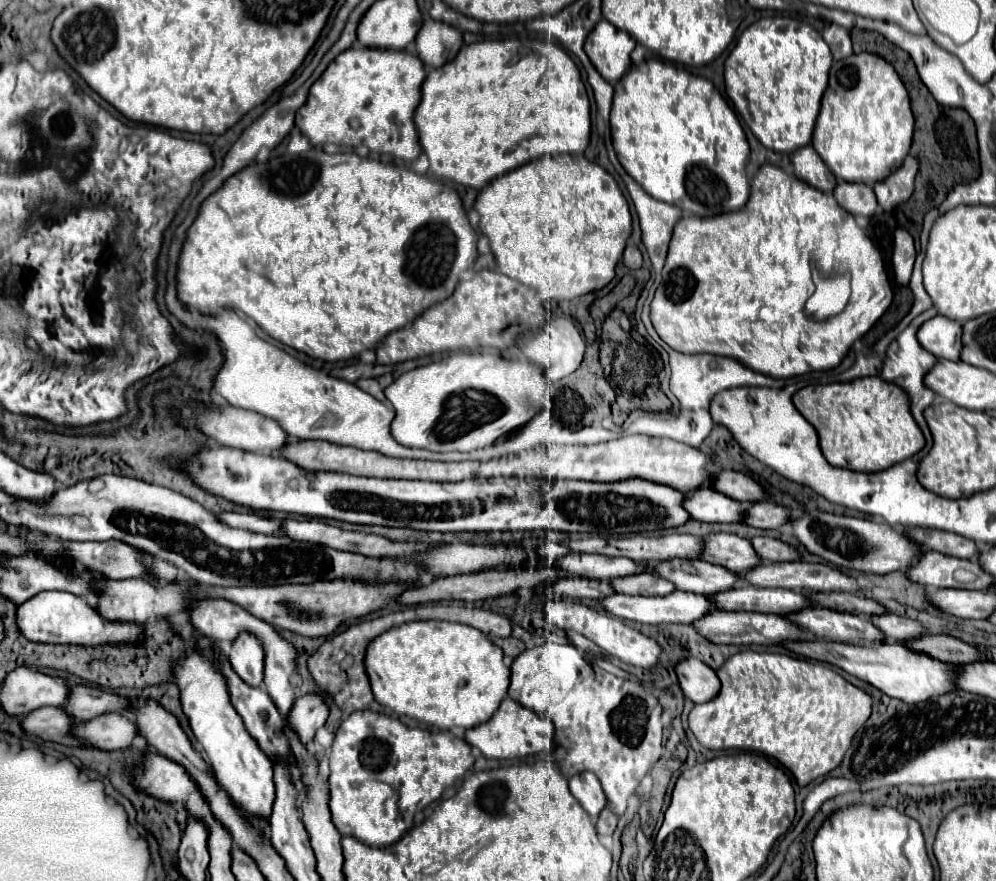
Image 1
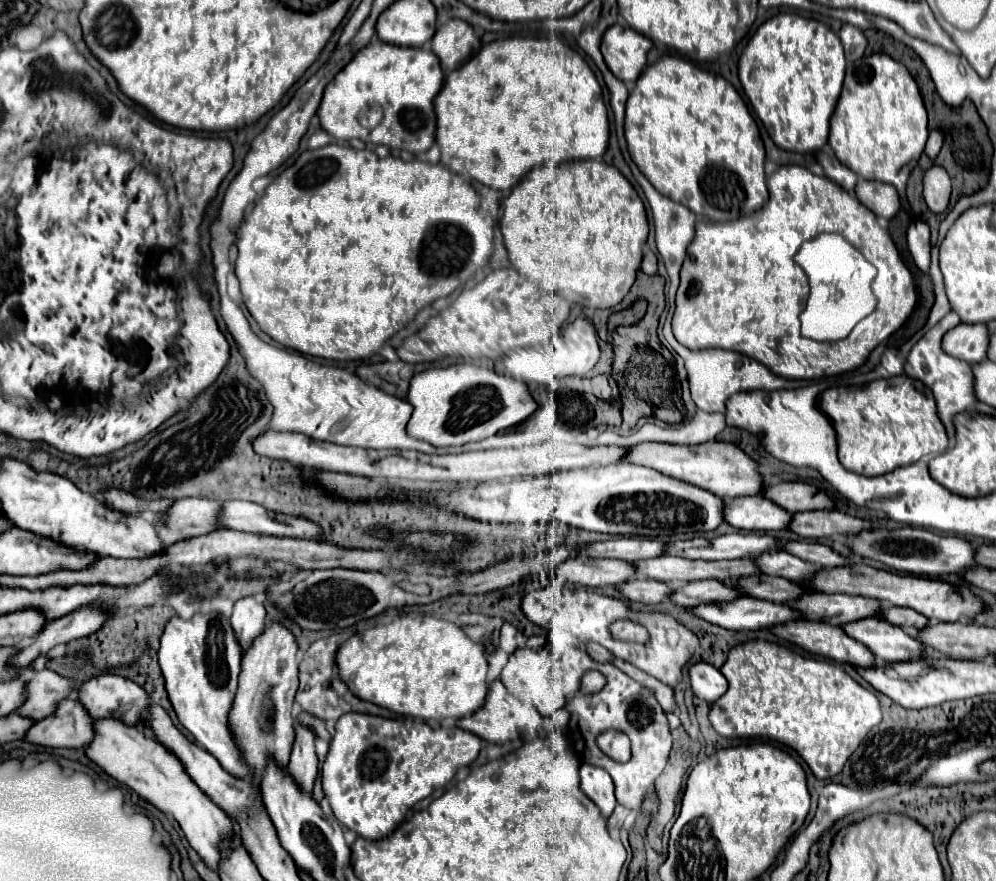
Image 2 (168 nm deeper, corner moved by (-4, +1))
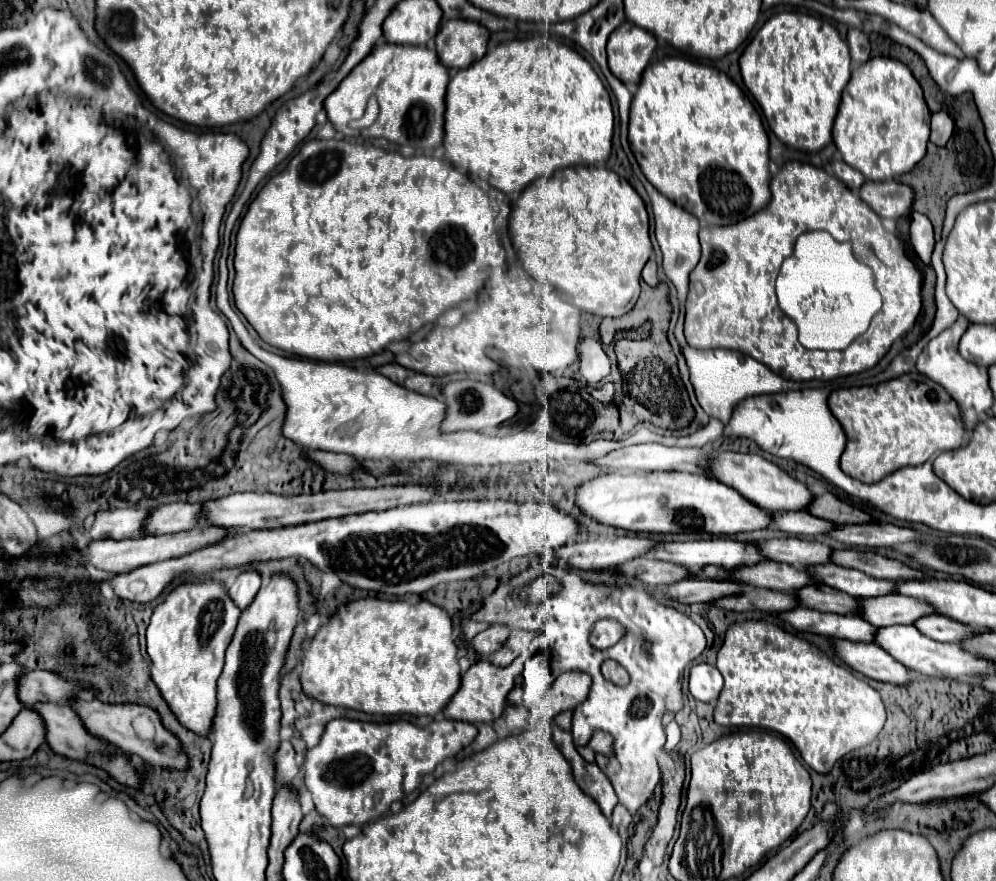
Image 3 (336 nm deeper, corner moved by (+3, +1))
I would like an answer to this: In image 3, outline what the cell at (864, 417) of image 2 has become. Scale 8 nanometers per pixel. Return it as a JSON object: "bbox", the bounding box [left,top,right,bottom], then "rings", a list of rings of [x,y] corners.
{"bbox":[830,372,964,482],"rings":[[[908,372],[900,378],[876,384],[876,386],[860,386],[860,388],[846,388],[836,390],[830,396],[830,408],[834,416],[844,412],[850,420],[842,420],[846,424],[846,450],[842,454],[842,470],[862,482],[880,482],[884,476],[900,470],[904,466],[918,466],[930,460],[932,456],[944,450],[956,450],[962,446],[964,440],[964,422],[960,418],[960,408],[956,400],[940,386],[934,384],[928,376],[920,372]]]}

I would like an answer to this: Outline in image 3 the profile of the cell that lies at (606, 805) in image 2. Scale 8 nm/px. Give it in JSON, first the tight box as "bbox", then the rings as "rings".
{"bbox":[554,728,618,818],"rings":[[[554,728],[554,740],[556,740],[558,748],[562,750],[564,758],[570,762],[576,784],[582,788],[584,794],[588,794],[590,798],[594,798],[596,804],[602,808],[604,816],[610,818],[614,806],[618,804],[618,798],[616,798],[616,792],[612,788],[610,780],[606,778],[606,774],[596,764],[588,764],[576,752],[576,746],[572,742],[570,732],[564,732],[560,728]]]}

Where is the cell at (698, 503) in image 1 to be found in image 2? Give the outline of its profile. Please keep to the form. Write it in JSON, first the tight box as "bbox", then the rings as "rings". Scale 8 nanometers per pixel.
{"bbox":[725,496,791,530],"rings":[[[761,496],[733,498],[725,502],[725,522],[743,530],[785,530],[791,512]]]}

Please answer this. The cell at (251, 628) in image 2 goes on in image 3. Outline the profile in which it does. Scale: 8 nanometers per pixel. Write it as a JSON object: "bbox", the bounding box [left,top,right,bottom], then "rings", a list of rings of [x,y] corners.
{"bbox":[230,570,260,610],"rings":[[[246,570],[230,586],[230,598],[244,610],[254,600],[254,594],[258,590],[260,590],[260,572],[258,570]]]}

